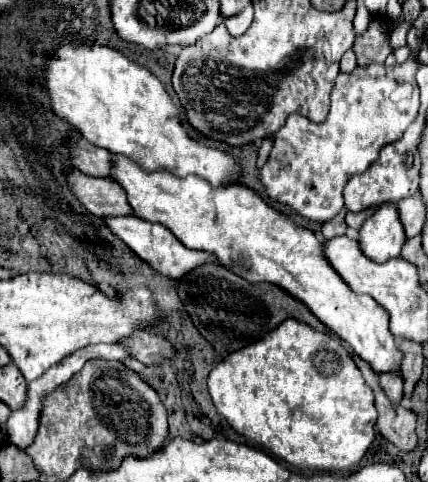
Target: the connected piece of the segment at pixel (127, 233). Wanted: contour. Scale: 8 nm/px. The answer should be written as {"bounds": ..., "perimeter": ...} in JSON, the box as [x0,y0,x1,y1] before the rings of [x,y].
{"bounds":[102,215,216,279],"perimeter":[[[124,215],[124,217],[102,217],[104,223],[108,225],[108,229],[120,237],[128,249],[132,249],[142,261],[146,261],[154,271],[158,271],[164,277],[170,279],[180,279],[182,275],[186,275],[188,271],[192,271],[194,267],[202,265],[202,261],[210,261],[216,263],[216,259],[210,253],[202,253],[202,251],[192,251],[188,247],[184,247],[164,225],[156,225],[156,223],[146,223],[134,215]]]}

